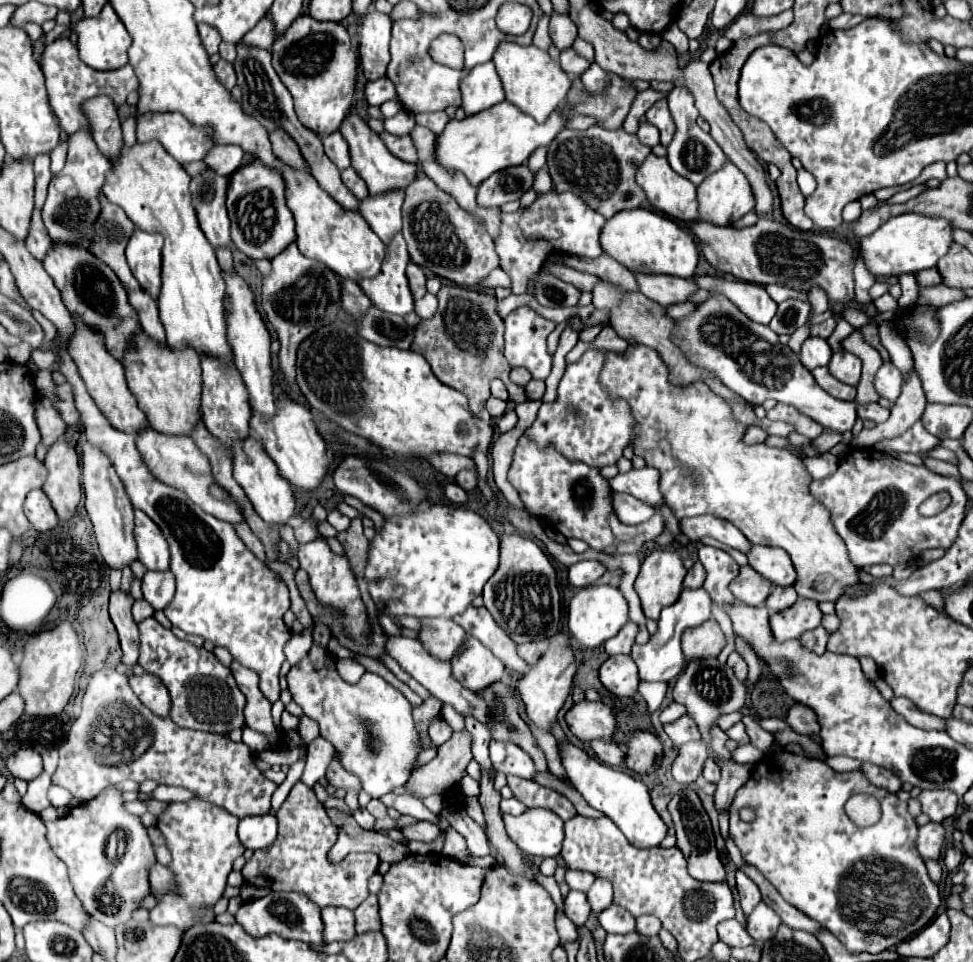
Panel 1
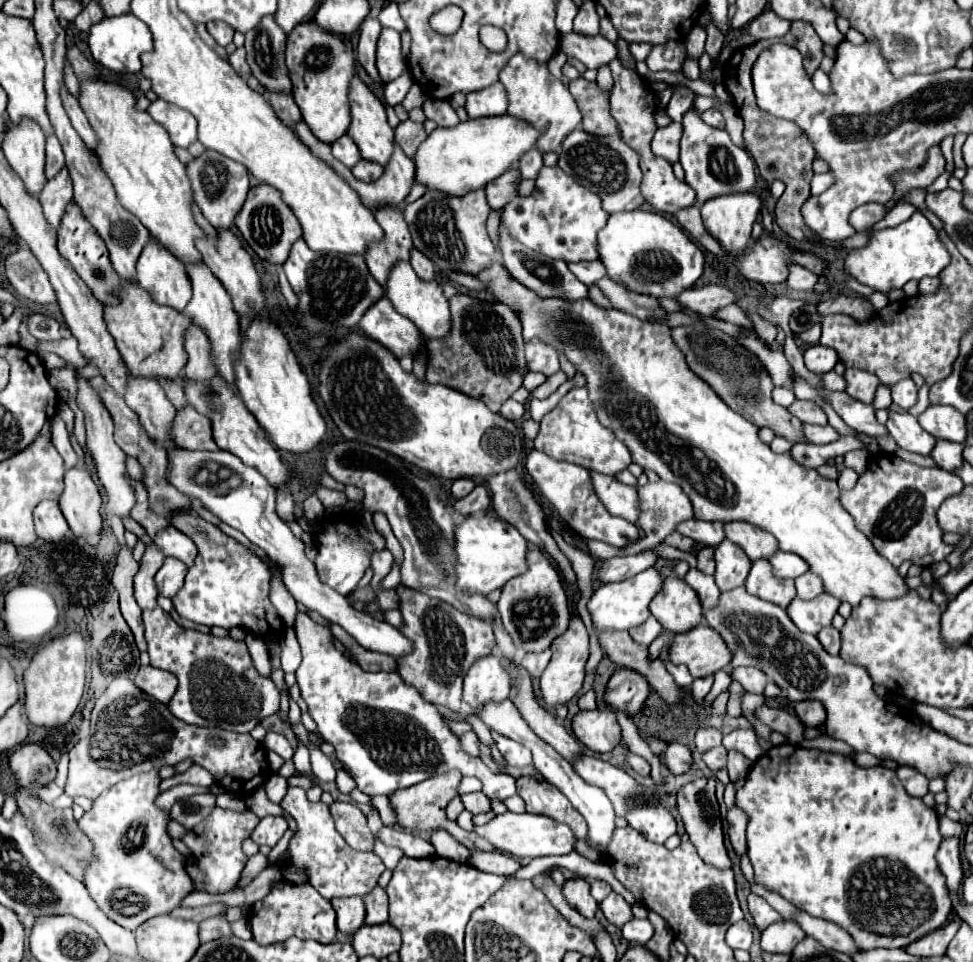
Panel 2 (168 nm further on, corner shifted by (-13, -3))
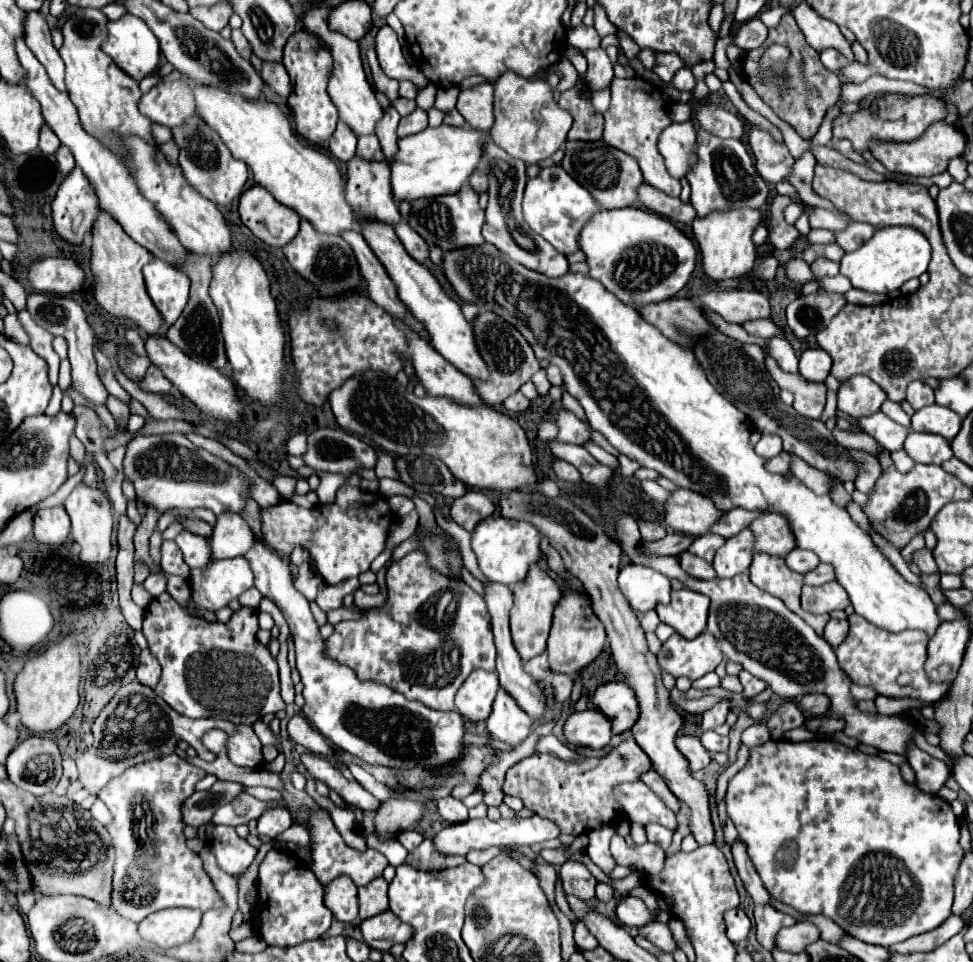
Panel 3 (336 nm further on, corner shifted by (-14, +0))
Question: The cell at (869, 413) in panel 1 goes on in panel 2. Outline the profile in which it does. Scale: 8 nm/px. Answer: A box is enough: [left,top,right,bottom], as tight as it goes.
[887,412,935,456]

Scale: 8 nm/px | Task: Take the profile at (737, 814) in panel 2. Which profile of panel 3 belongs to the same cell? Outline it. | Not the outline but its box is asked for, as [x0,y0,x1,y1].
[732,837,770,903]

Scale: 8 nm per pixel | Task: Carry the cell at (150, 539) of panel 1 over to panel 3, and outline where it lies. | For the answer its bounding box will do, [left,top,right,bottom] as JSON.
[176,531,210,569]

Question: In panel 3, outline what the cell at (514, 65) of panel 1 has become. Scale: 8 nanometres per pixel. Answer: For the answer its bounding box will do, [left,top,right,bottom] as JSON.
[490,71,572,163]

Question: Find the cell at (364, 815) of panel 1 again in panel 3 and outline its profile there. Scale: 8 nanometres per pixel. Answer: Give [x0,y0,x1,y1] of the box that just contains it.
[396,831,422,851]

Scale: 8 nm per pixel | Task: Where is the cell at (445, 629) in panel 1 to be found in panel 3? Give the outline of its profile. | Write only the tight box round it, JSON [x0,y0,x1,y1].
[326,551,496,711]

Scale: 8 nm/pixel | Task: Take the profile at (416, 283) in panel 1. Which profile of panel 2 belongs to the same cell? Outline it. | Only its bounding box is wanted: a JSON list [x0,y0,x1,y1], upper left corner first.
[409,248,435,280]

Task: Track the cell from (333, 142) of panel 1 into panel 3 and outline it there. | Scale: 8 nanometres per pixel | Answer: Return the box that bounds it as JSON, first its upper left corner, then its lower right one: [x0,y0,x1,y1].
[330,121,356,163]

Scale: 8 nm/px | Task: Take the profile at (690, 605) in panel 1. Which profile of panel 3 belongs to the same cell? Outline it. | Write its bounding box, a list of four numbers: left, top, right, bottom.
[680,551,716,581]

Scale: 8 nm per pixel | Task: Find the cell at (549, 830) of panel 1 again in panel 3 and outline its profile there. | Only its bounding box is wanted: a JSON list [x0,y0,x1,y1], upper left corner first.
[434,815,560,855]

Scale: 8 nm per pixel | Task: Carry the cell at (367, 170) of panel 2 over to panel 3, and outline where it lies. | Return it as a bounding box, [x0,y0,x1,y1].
[358,135,384,161]

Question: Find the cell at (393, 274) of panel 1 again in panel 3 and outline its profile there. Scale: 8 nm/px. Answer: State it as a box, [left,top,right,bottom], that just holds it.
[346,157,402,225]

